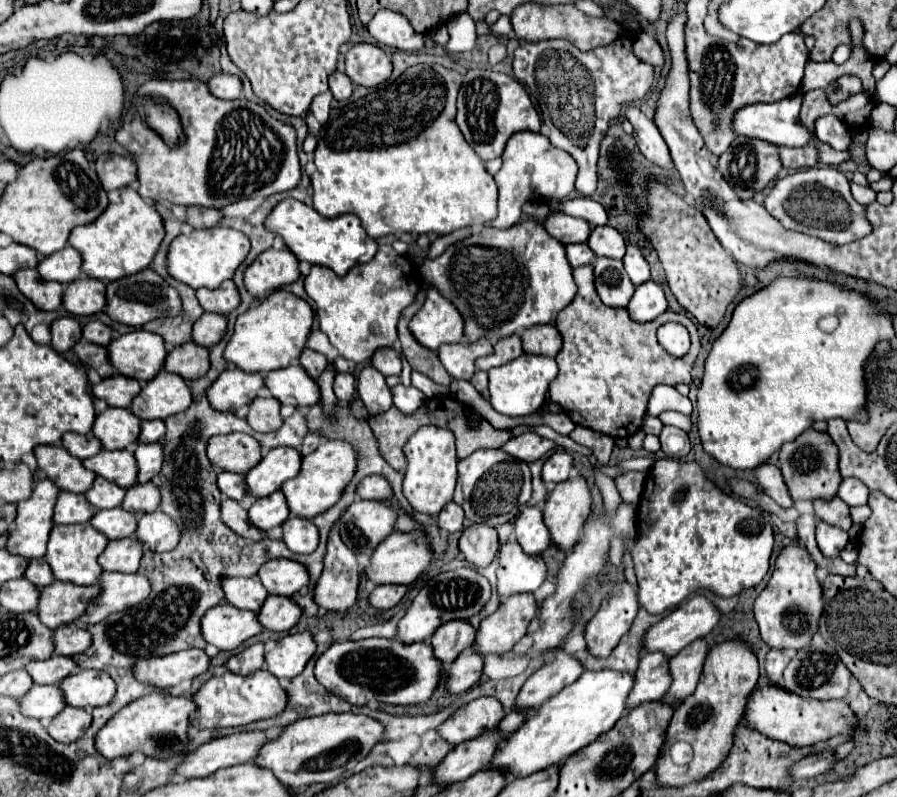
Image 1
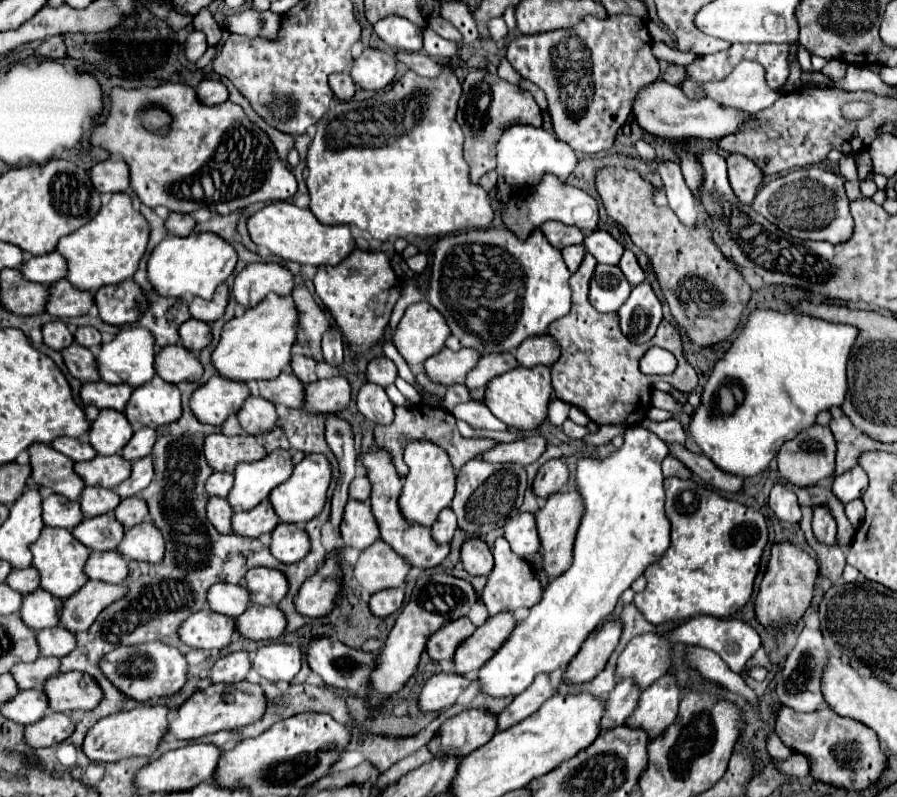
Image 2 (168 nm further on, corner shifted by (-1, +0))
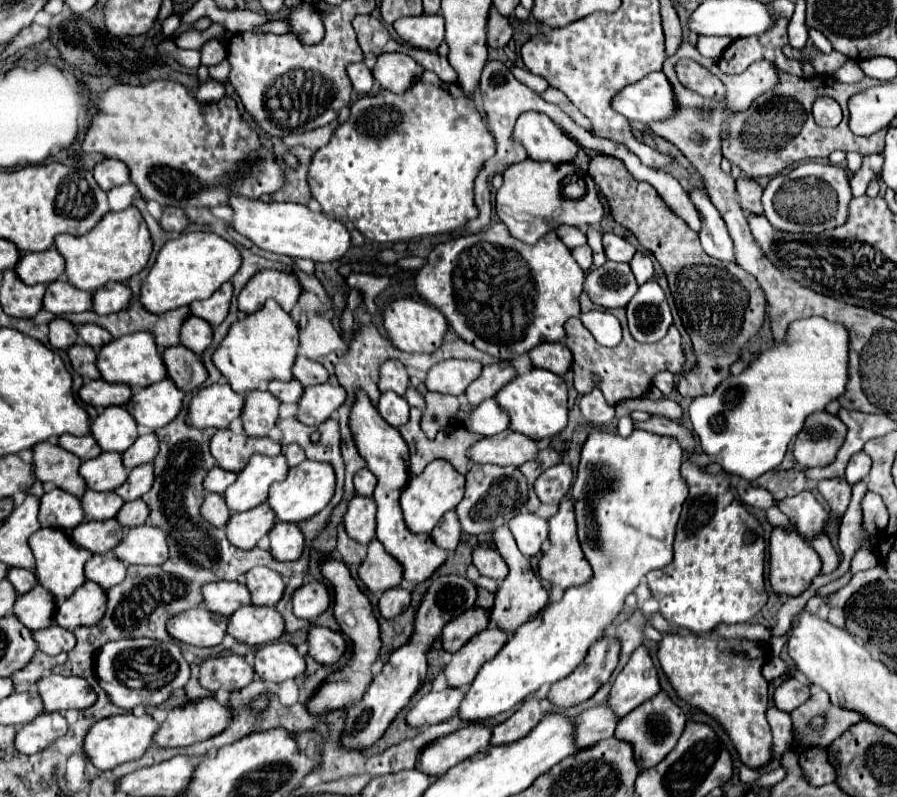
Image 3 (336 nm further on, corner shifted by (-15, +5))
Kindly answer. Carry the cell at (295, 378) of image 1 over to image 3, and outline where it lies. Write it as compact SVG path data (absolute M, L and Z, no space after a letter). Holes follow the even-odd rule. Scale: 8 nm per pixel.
M292 379L288 383L270 381L268 391L272 395L276 395L282 403L296 403L296 401L300 401L300 393L304 391L304 387L300 387L300 381L296 381L296 379Z

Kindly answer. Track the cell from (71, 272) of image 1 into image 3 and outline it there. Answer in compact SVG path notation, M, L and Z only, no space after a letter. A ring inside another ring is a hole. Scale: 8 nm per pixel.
M54 247L40 253L24 253L14 269L26 285L52 283L64 275L64 257Z

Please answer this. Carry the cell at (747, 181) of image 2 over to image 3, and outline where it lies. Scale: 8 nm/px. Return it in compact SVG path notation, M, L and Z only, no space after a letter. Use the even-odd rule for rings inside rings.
M740 175L736 179L736 191L740 195L740 205L744 211L748 209L748 213L762 213L762 187L756 179Z

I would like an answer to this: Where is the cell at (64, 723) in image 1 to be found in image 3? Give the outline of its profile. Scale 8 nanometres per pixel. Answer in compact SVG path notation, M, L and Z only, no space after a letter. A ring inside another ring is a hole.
M42 713L16 735L16 749L24 755L34 755L50 747L56 739L68 733L68 723L62 713Z

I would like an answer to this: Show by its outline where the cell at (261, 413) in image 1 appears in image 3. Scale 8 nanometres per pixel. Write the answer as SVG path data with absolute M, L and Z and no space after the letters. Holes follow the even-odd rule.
M252 391L246 393L246 403L242 411L244 431L250 437L264 437L278 421L280 401L272 397L268 391Z

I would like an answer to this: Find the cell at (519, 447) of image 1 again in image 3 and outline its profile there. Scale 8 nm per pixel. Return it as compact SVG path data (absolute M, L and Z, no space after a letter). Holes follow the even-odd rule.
M506 429L498 435L484 437L482 441L474 443L468 455L474 463L520 467L522 463L538 457L538 453L540 453L538 441L528 441L528 437L524 437L522 433L512 433L510 429Z

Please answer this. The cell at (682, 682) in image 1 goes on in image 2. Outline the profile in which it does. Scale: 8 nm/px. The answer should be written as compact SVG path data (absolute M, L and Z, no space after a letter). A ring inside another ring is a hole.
M662 676L650 688L640 694L640 706L626 718L628 728L640 728L648 734L648 740L656 740L676 718L680 704L680 688L676 678Z

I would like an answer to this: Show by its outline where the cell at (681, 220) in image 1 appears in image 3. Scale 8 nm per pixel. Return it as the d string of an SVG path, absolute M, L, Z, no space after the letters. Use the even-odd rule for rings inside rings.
M598 155L590 161L588 173L602 189L612 217L620 225L628 227L646 251L654 253L668 277L682 325L692 337L694 351L698 355L696 369L680 375L676 389L682 397L688 399L712 393L716 385L728 377L730 365L738 359L746 341L760 331L766 305L764 291L754 281L754 277L736 263L708 257L700 245L698 233L668 209L652 185L636 181L628 169L624 169L620 159Z

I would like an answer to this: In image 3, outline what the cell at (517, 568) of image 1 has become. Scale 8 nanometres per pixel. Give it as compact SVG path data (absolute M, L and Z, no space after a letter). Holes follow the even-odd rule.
M500 527L494 531L494 541L496 541L496 549L500 551L500 555L506 559L508 567L510 567L510 573L508 577L500 583L498 591L496 591L496 601L494 601L494 607L490 611L490 621L504 629L508 635L512 635L524 621L530 621L540 609L544 609L544 605L548 603L548 591L544 589L540 577L532 571L532 565L530 565L530 559L524 557L510 533L508 527Z

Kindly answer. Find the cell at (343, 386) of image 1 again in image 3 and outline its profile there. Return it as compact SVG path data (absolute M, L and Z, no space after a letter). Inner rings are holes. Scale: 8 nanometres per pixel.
M336 383L312 385L312 389L304 389L304 395L298 403L298 419L304 425L320 425L346 401L344 389Z

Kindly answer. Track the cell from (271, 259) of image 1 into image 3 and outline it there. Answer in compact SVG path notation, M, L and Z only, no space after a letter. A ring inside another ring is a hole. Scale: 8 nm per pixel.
M264 269L252 277L238 297L238 307L244 313L258 311L268 297L276 299L284 311L292 311L298 297L302 293L302 285L294 273L278 271L278 269Z

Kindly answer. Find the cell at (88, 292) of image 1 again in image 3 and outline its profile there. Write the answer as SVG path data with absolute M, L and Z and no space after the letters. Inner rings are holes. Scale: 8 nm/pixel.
M54 281L48 285L44 295L44 309L54 315L64 313L82 313L92 309L92 293L78 291L68 281Z

